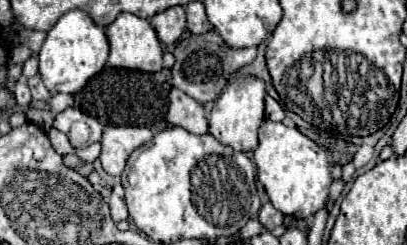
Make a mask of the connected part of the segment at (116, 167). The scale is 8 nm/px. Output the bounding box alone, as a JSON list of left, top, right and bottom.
[101,127,153,175]

